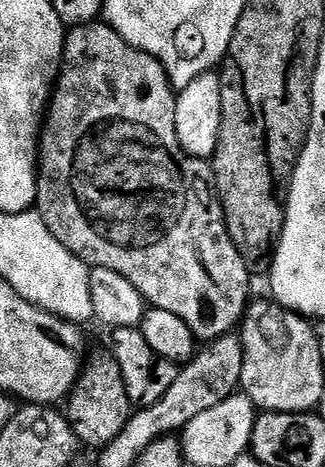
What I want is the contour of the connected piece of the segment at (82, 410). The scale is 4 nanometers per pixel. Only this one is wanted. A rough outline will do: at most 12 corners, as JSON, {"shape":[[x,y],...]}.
{"shape":[[114,355],[97,357],[65,404],[80,445],[110,446],[133,405]]}

